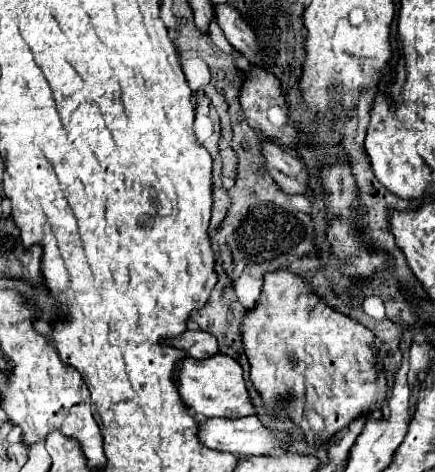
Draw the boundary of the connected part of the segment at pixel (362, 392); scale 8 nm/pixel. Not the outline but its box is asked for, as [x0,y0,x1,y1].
[239,270,387,444]

